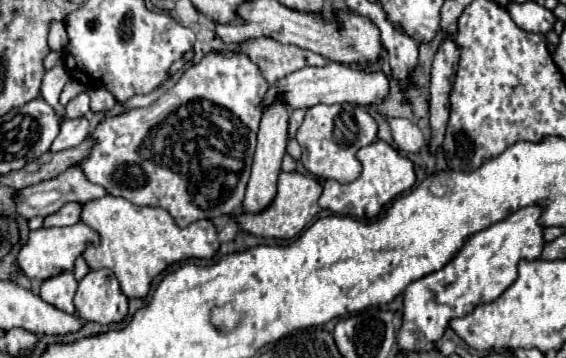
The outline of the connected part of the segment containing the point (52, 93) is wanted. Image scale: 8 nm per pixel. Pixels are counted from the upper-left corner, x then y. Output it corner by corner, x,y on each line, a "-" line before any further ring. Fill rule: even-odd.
56,66
44,74
44,80
42,80
42,86
40,86
42,98
56,110
56,114
60,114
60,122
66,120
66,110
60,104
60,92
62,92
62,88
68,80
70,80
70,76
68,76
66,68

